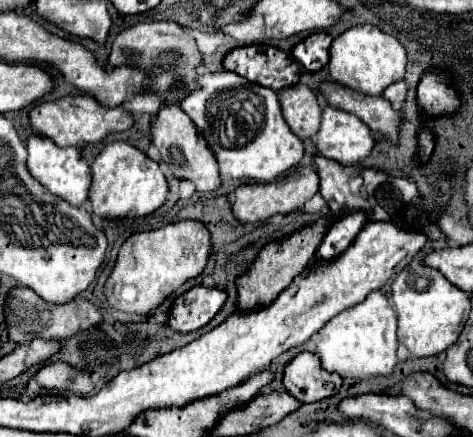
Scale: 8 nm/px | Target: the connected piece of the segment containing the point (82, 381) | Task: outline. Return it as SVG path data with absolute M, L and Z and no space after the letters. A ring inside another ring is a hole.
M55 361L43 365L33 379L45 387L45 389L57 389L57 391L69 391L75 395L87 395L93 391L93 383L89 379L89 373L71 367L65 361Z

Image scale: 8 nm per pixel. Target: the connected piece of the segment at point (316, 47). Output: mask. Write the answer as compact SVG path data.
M313 33L313 35L305 37L303 41L299 41L291 49L291 57L301 67L315 73L315 71L319 71L319 69L323 69L327 65L329 45L331 45L331 37L327 33Z

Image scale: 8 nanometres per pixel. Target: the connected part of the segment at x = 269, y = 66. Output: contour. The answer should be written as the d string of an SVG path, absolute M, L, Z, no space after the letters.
M269 45L237 47L223 57L223 67L275 91L299 81L299 65L287 53Z

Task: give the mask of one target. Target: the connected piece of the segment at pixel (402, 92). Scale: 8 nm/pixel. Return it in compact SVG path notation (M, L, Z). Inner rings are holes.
M403 81L395 83L395 85L389 85L385 91L383 91L383 97L393 105L393 107L399 107L403 105L405 101L405 95L407 95L407 85Z

